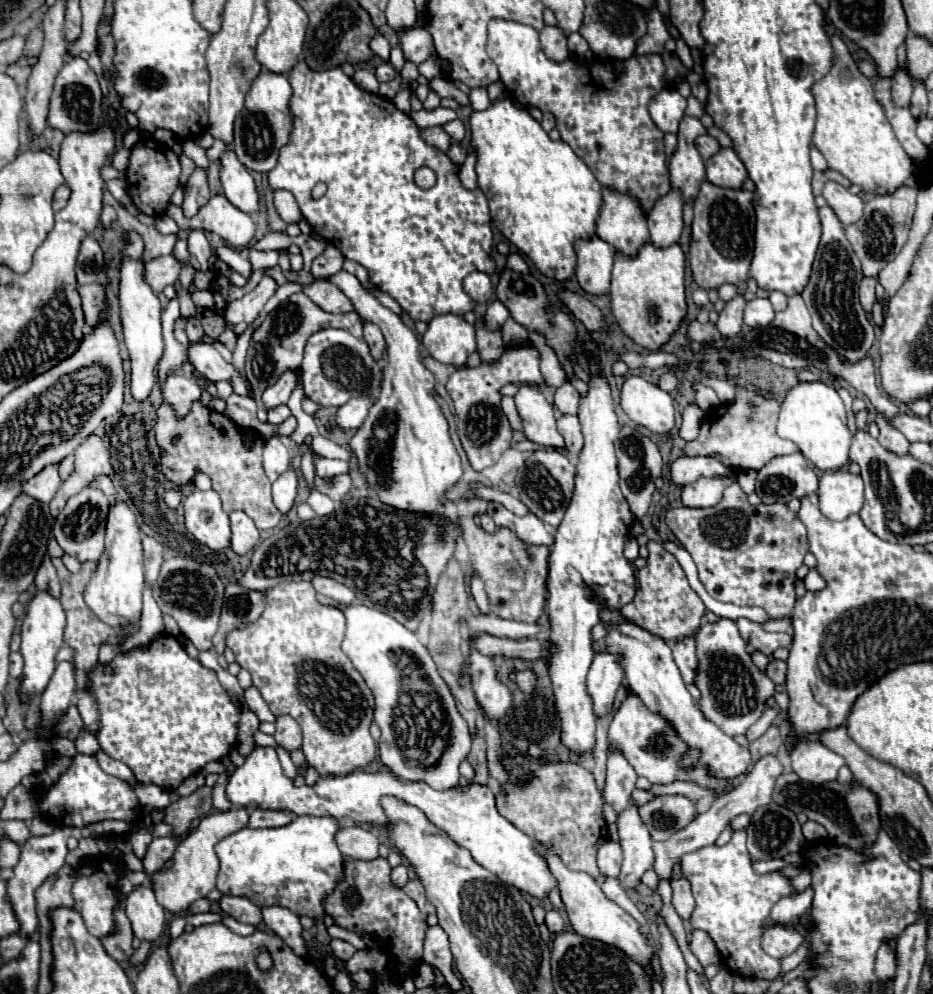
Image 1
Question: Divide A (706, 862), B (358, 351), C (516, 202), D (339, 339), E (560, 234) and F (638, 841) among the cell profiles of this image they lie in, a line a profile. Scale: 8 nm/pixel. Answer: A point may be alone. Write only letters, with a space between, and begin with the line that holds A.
A
B D
C E
F

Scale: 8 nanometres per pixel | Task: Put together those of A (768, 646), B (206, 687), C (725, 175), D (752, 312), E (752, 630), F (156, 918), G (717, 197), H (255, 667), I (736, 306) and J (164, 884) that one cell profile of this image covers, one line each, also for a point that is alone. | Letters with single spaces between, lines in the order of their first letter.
A E
B
C
D
F
G
H
I
J

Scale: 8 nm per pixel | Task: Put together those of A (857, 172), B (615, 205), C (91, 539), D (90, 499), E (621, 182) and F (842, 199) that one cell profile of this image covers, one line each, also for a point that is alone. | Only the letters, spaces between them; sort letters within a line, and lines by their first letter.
A
B
C D
E
F

